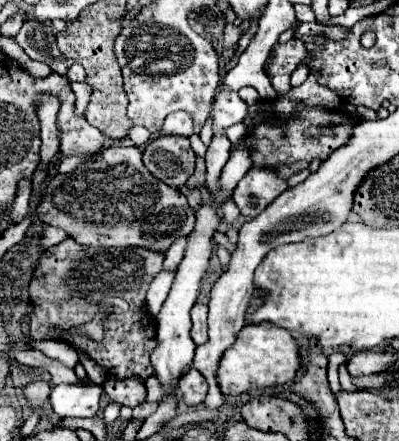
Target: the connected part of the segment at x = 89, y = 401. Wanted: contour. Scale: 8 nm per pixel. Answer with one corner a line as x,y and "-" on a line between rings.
84,378
78,384
58,384
52,388
50,402
60,418
92,418
100,408
100,396
104,394
100,384

